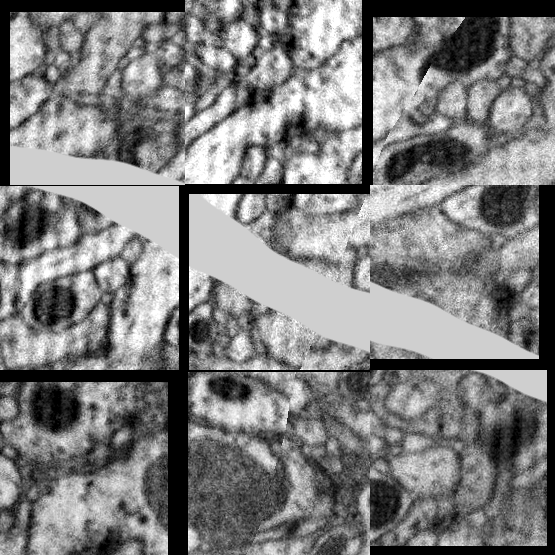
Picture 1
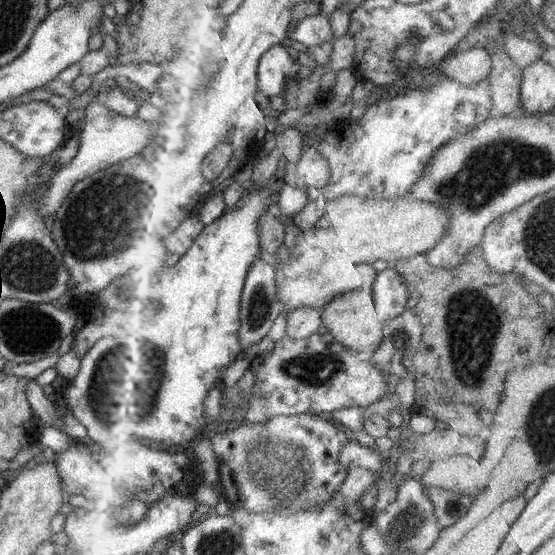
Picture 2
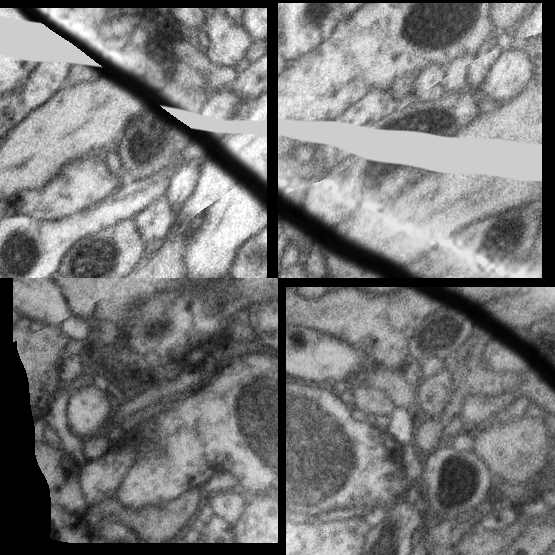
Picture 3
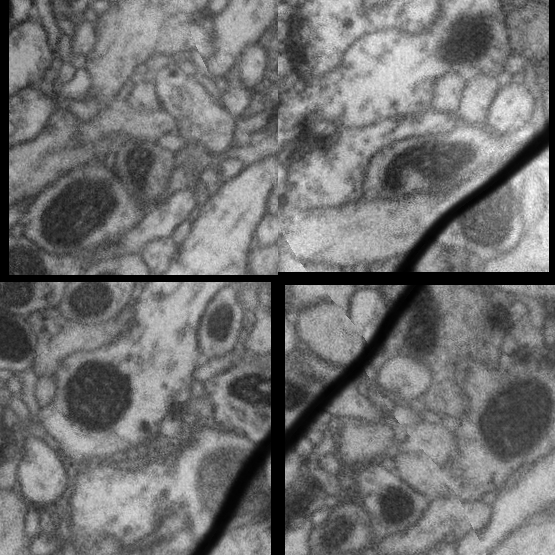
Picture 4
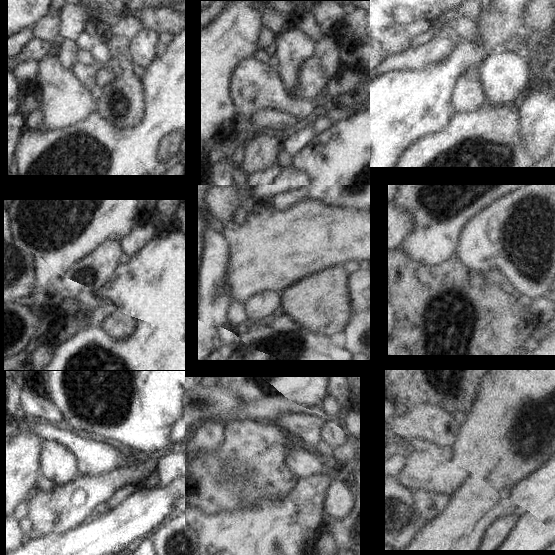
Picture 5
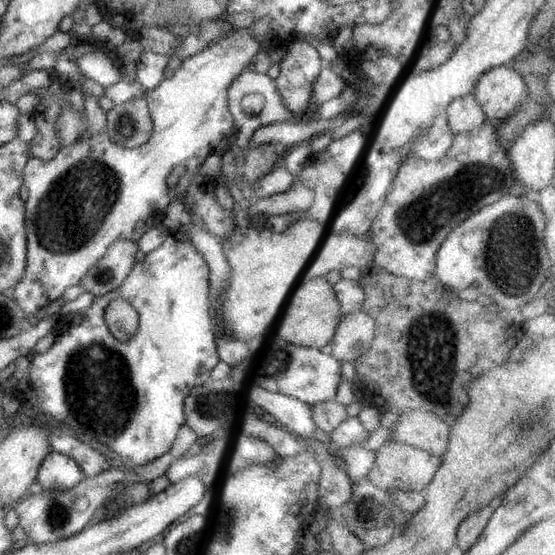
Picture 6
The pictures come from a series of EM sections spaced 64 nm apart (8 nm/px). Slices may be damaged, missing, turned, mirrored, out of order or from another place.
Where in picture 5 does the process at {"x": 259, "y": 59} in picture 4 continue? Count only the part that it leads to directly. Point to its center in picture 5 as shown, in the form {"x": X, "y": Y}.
{"x": 254, "y": 85}

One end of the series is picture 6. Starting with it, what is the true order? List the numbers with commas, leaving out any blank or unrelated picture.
6, 5, 2, 4, 1, 3

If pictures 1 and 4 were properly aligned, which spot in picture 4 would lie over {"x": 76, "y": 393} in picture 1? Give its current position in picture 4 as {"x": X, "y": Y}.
{"x": 120, "y": 380}

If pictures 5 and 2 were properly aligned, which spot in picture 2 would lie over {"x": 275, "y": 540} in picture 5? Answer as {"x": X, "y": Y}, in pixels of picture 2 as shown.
{"x": 323, "y": 533}

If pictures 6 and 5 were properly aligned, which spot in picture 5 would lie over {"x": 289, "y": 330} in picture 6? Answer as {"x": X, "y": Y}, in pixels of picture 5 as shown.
{"x": 308, "y": 320}

